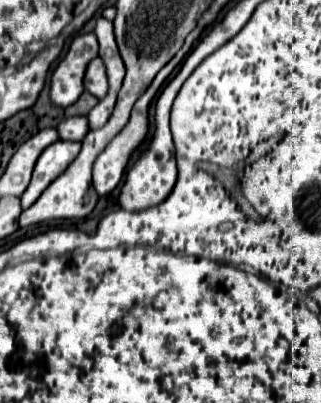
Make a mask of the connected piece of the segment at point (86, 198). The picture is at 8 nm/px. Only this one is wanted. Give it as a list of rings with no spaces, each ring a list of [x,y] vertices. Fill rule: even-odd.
[[[68,166],[44,192],[42,196],[20,214],[18,224],[20,226],[30,226],[30,224],[38,224],[44,220],[54,220],[54,218],[84,218],[88,216],[96,202],[98,202],[98,194],[96,190],[92,190],[92,166]]]

